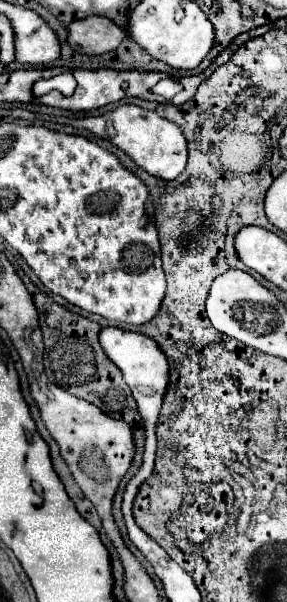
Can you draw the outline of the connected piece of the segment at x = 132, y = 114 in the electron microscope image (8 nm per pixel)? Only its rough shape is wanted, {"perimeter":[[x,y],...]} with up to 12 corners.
{"perimeter":[[134,104],[112,116],[72,118],[134,164],[174,180],[188,160],[170,120]]}

